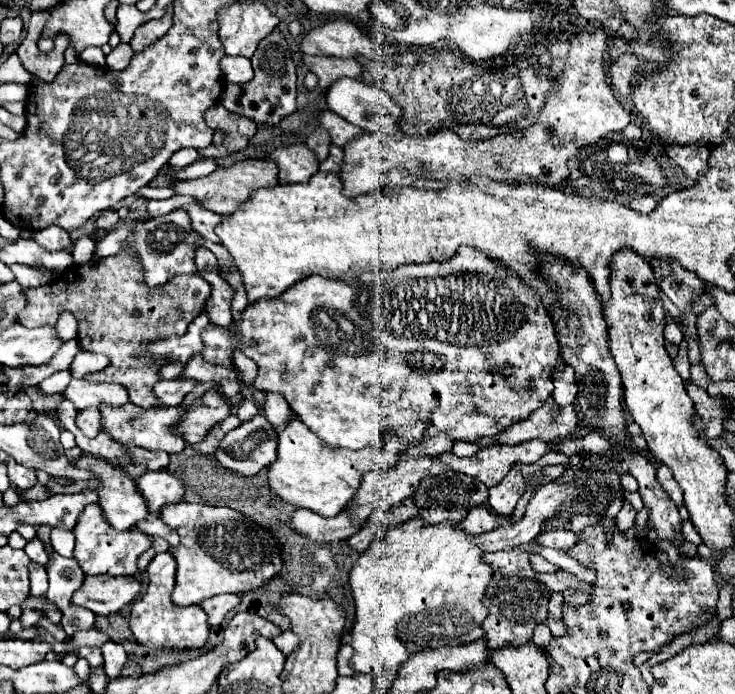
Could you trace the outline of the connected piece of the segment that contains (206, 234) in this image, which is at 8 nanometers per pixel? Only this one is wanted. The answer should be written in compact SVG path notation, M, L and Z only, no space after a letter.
M182 206L182 210L188 212L190 222L192 222L192 230L196 230L196 234L200 234L204 240L212 240L216 242L216 234L214 234L214 226L224 218L222 214L212 214L210 210L204 210L202 206Z

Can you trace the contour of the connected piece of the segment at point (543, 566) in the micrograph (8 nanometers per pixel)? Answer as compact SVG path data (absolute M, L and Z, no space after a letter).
M532 554L530 556L530 562L532 562L532 568L539 573L548 572L548 574L556 574L560 568L558 566L554 566L554 564L550 564L548 560L542 558L542 556L538 556L538 554Z

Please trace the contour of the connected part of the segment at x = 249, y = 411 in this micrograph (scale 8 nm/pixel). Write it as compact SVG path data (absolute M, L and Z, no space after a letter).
M244 399L242 404L238 406L237 415L242 421L252 419L257 413L258 408L256 405L247 399Z

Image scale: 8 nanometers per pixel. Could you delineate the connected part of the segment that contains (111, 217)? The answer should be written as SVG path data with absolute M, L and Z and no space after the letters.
M104 210L100 216L98 216L98 220L96 220L96 226L100 228L100 230L104 230L104 232L108 232L108 230L112 230L116 224L118 224L118 212L116 210Z

